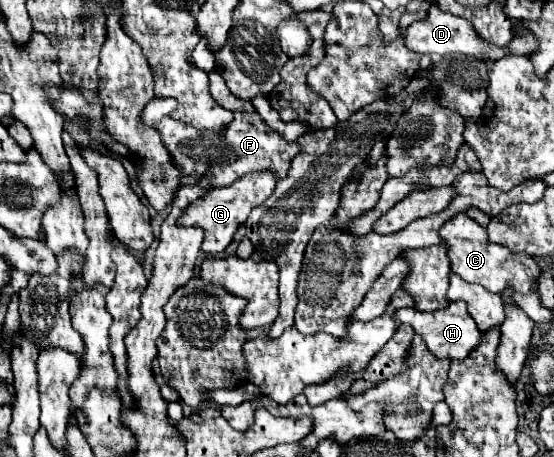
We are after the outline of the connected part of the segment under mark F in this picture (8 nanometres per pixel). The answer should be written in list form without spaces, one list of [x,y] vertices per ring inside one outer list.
[[[152,99],[144,107],[142,121],[162,133],[164,145],[168,147],[172,157],[176,157],[176,163],[180,165],[180,169],[184,169],[186,173],[192,173],[192,177],[188,177],[188,181],[184,181],[184,185],[188,185],[188,183],[192,185],[194,181],[200,181],[200,173],[204,173],[204,169],[208,169],[208,165],[216,165],[216,185],[212,185],[212,187],[230,185],[230,181],[236,181],[242,175],[248,175],[252,171],[262,171],[262,169],[270,169],[278,177],[284,177],[284,173],[288,173],[292,157],[300,151],[296,143],[282,141],[278,137],[278,133],[274,133],[262,121],[262,117],[258,113],[254,113],[254,115],[234,113],[234,121],[232,121],[232,125],[228,125],[226,137],[218,139],[208,133],[196,133],[196,129],[168,117],[168,113],[174,107],[176,107],[176,101],[172,101],[172,99]]]

